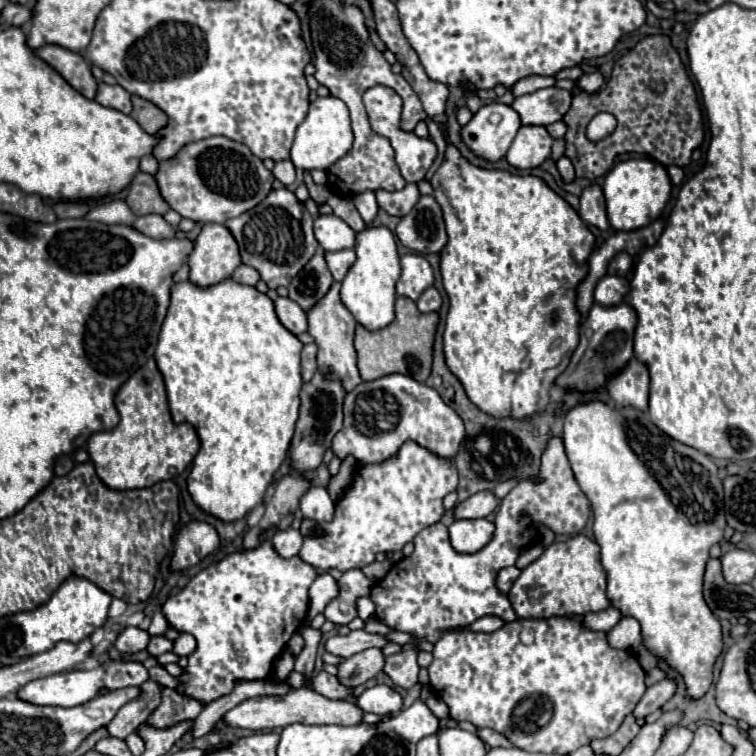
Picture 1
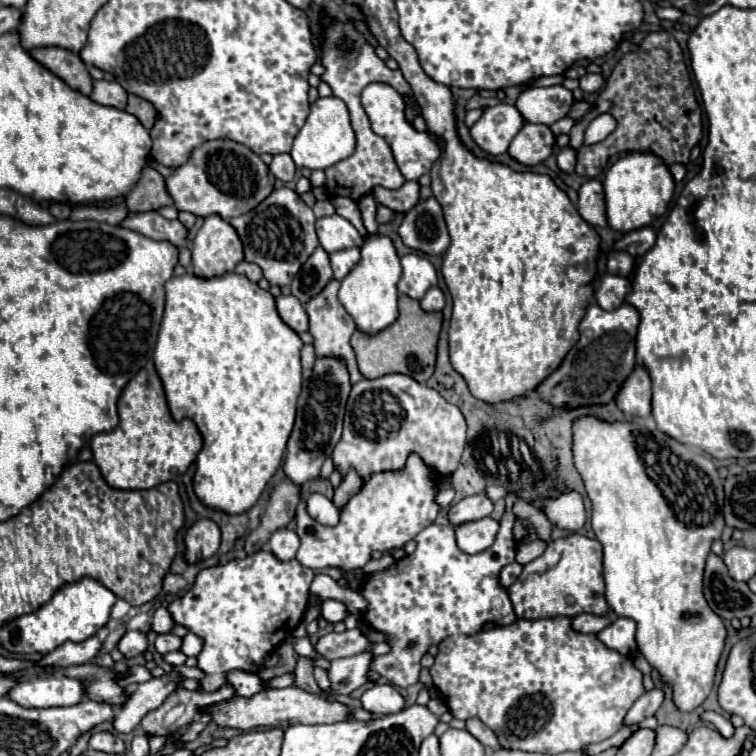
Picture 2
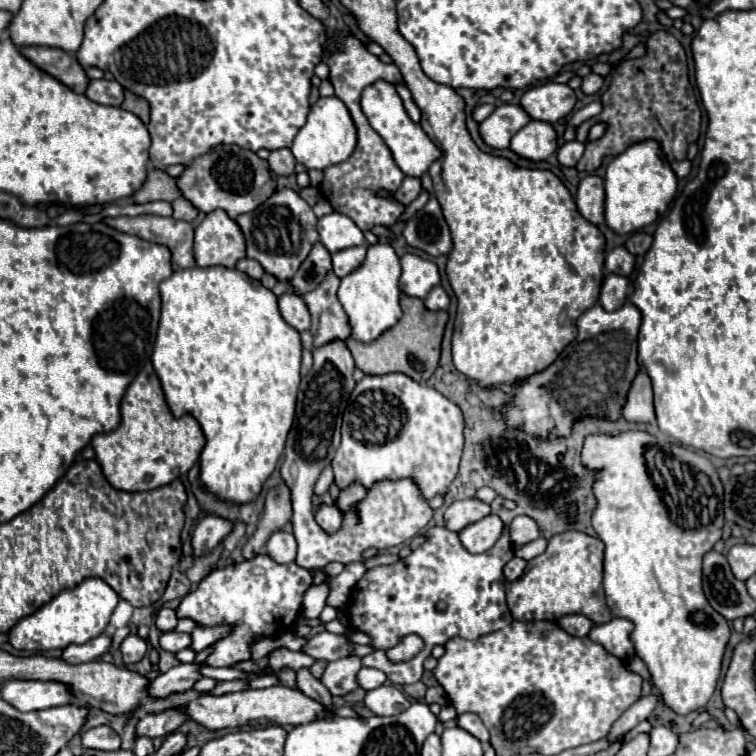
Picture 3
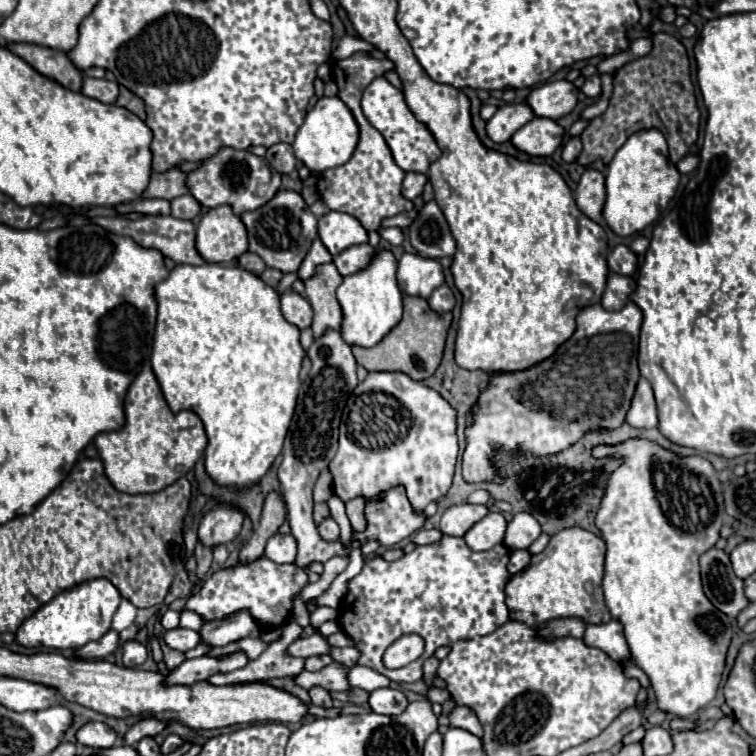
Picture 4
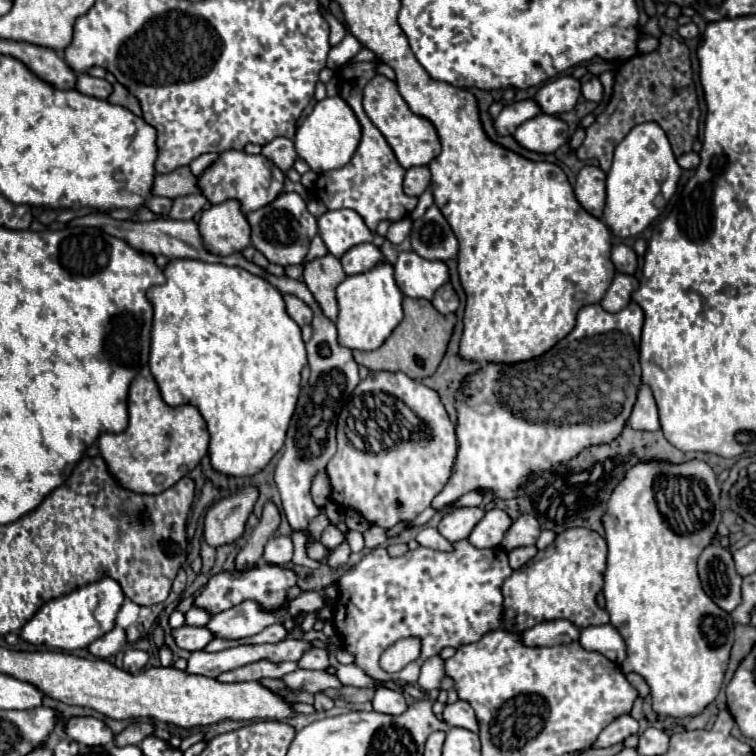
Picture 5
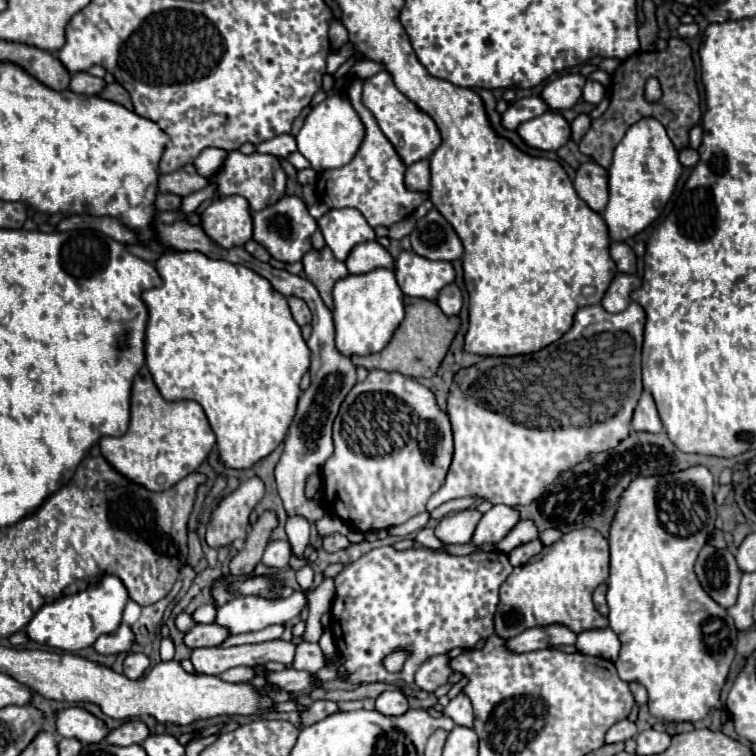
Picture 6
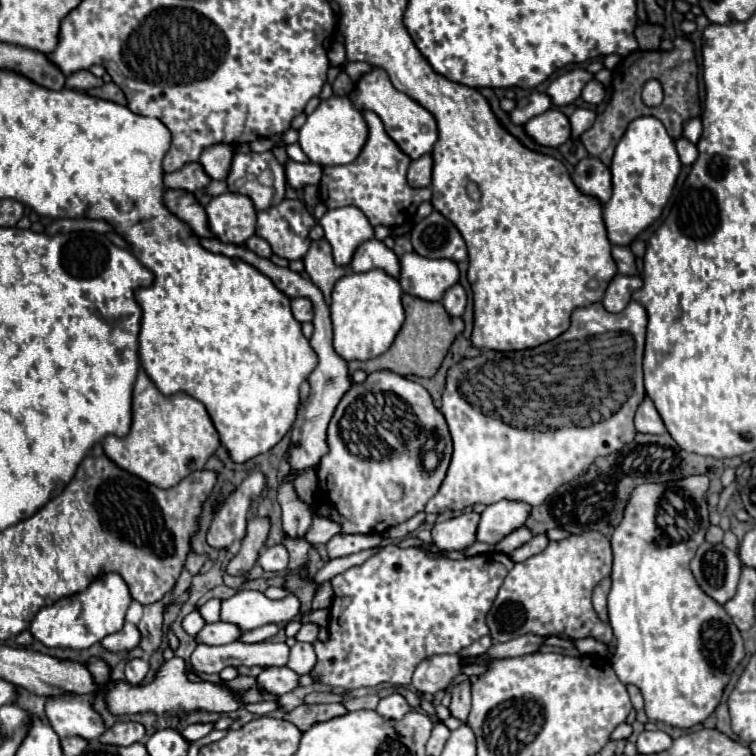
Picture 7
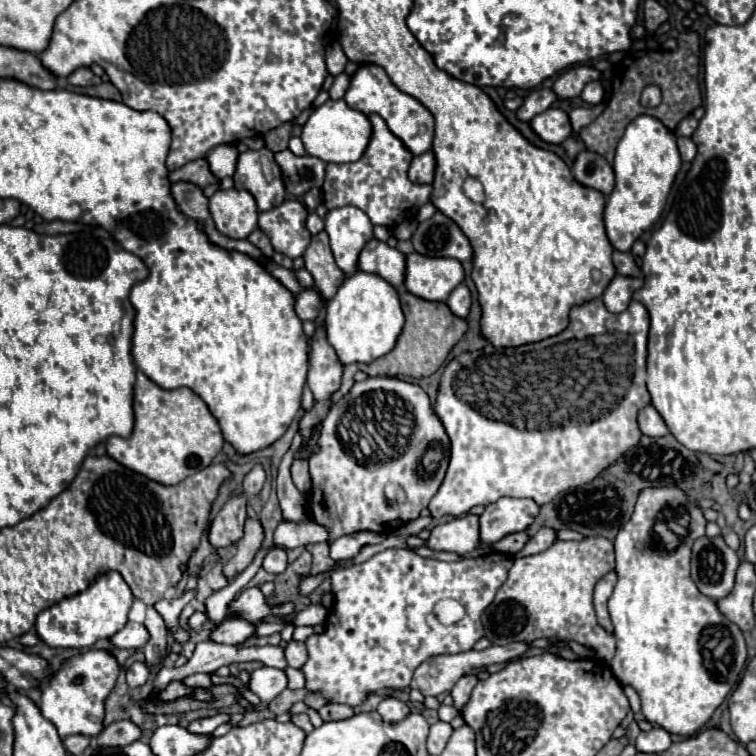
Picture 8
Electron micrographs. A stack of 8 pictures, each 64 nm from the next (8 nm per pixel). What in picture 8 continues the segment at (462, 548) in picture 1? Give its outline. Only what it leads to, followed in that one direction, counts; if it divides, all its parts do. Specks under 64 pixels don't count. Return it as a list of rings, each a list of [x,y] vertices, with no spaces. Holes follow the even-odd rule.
[[[500,498],[486,506],[480,516],[480,540],[494,544],[500,538],[526,530],[538,516],[540,506],[530,498]]]

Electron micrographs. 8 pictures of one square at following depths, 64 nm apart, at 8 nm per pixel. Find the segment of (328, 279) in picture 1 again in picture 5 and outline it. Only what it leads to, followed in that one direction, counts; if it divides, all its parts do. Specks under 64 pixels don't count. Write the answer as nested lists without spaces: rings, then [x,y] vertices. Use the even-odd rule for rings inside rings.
[[[316,234],[314,238],[312,238],[312,244],[310,244],[310,250],[308,250],[308,256],[306,256],[306,260],[314,260],[314,258],[320,258],[320,256],[324,256],[328,250],[326,250],[326,246],[324,246],[324,242],[322,242],[322,238]]]

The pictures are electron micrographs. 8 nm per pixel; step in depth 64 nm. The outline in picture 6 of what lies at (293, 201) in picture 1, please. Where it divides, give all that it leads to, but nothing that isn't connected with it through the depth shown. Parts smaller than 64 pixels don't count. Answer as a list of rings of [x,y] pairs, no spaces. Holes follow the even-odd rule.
[[[284,196],[276,204],[264,208],[260,212],[254,212],[252,218],[254,218],[254,240],[258,244],[262,244],[272,254],[272,258],[282,260],[282,262],[298,262],[312,248],[308,238],[316,232],[318,224],[308,214],[308,208],[302,202],[302,198]]]

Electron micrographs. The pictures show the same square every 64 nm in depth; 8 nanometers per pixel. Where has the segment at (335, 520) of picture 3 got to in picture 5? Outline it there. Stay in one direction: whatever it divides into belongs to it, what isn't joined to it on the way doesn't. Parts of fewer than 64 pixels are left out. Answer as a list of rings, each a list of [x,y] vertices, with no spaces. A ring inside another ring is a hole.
[[[328,526],[326,530],[324,530],[324,534],[322,534],[322,540],[320,540],[328,550],[334,550],[334,548],[338,548],[342,542],[344,542],[344,534],[338,530],[338,528],[334,528],[334,526]]]

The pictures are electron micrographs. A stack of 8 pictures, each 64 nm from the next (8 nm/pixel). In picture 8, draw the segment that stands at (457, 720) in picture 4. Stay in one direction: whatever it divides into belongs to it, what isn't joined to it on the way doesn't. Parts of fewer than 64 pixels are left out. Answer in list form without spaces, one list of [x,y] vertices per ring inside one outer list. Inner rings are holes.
[[[462,676],[462,678],[456,682],[456,686],[454,686],[454,690],[452,690],[452,698],[454,698],[454,708],[456,708],[458,712],[462,712],[462,706],[468,702],[470,692],[472,692],[472,688],[476,686],[476,682],[478,682],[476,676]]]

